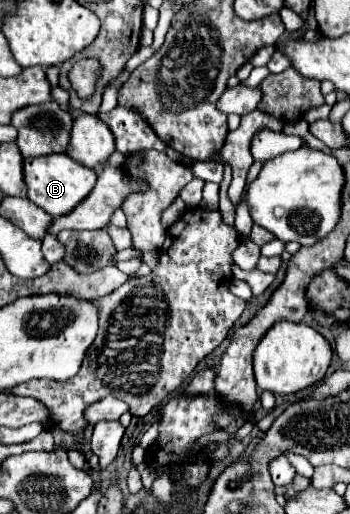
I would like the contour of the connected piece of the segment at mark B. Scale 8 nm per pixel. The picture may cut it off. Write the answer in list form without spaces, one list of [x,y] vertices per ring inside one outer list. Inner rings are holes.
[[[57,153],[53,157],[25,159],[25,181],[29,185],[29,199],[53,217],[61,217],[71,213],[93,191],[97,173],[73,161],[67,153]]]

